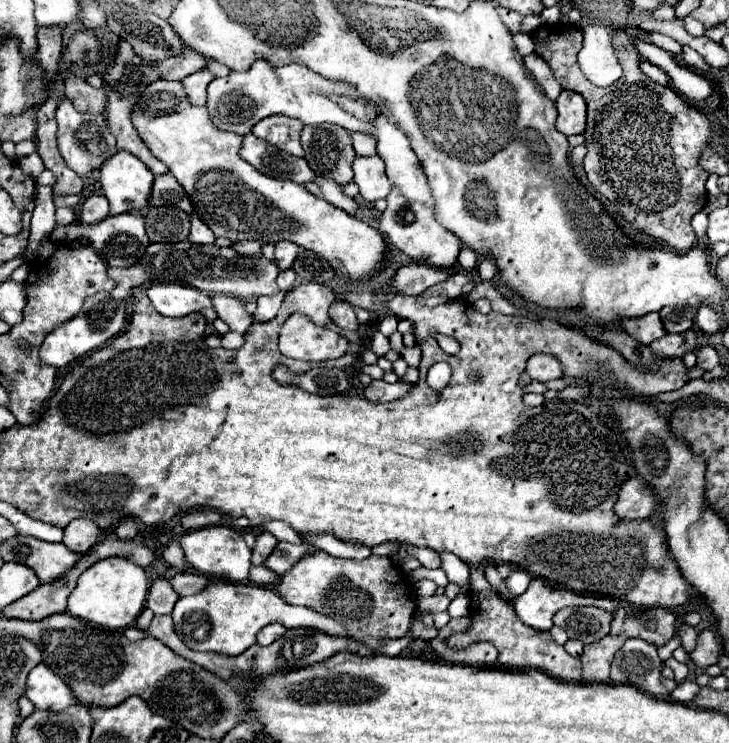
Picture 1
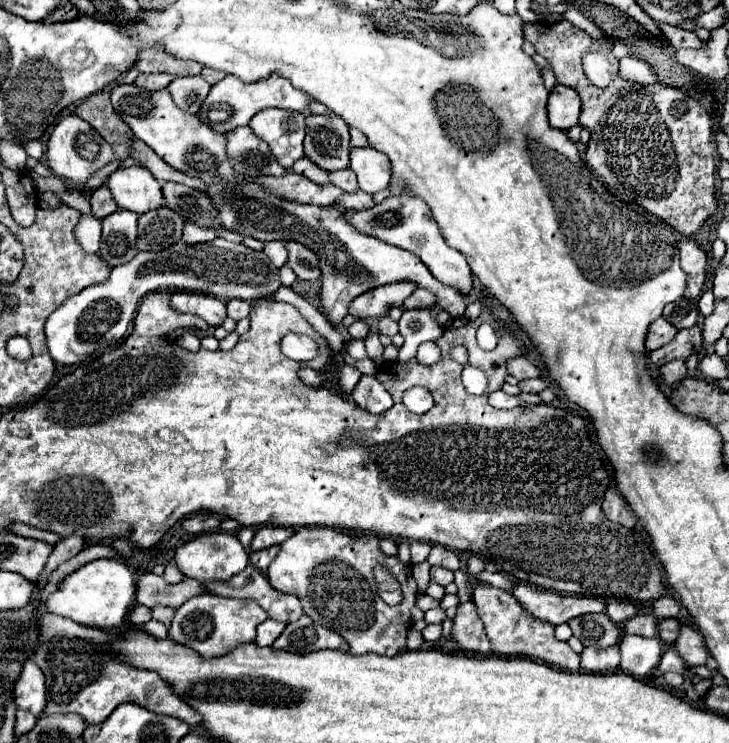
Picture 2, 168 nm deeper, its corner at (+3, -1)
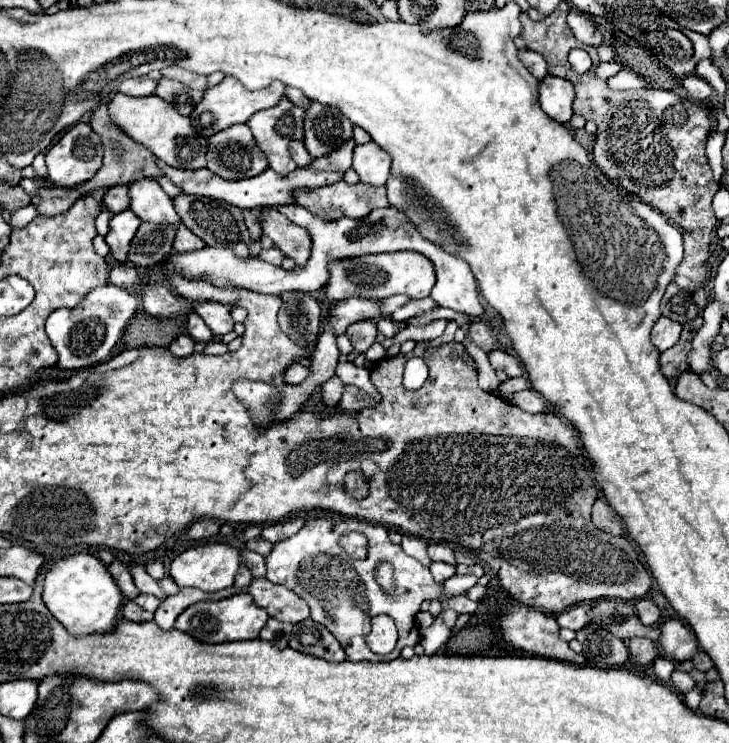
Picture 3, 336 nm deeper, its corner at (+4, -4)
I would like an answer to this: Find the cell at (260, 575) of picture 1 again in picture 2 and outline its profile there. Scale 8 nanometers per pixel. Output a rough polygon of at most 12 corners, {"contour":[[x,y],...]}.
{"contour":[[253,565],[205,587],[213,595],[253,599],[271,619],[303,615],[295,595],[277,593]]}

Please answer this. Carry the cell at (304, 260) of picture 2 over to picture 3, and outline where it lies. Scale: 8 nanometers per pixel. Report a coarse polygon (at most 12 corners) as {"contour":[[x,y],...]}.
{"contour":[[262,208],[264,234],[296,262],[310,258],[310,234],[276,208]]}

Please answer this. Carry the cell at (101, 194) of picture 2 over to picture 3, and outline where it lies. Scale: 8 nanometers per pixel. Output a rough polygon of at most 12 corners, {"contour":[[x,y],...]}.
{"contour":[[112,186],[104,192],[102,206],[124,212],[130,206],[126,186]]}

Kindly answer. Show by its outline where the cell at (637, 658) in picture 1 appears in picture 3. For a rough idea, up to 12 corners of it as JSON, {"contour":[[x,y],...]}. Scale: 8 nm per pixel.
{"contour":[[648,638],[628,642],[634,664],[650,666],[660,650]]}

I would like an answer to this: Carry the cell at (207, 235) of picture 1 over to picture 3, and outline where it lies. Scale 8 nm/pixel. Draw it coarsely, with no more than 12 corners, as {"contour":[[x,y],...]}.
{"contour":[[184,224],[178,226],[174,252],[204,248],[194,232]]}

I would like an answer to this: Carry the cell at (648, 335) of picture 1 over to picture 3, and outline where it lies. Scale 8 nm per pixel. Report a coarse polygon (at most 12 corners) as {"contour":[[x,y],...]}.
{"contour":[[660,316],[652,344],[664,352],[678,342],[682,326]]}

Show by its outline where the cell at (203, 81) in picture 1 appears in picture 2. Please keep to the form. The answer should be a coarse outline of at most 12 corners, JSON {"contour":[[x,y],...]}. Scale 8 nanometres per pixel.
{"contour":[[201,77],[167,85],[175,105],[197,113],[211,85]]}

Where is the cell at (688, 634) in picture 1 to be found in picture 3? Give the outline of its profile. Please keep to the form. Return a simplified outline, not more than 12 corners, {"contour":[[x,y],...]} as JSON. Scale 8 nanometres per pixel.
{"contour":[[596,600],[590,618],[622,640],[656,642],[660,624],[644,626],[632,606]]}

